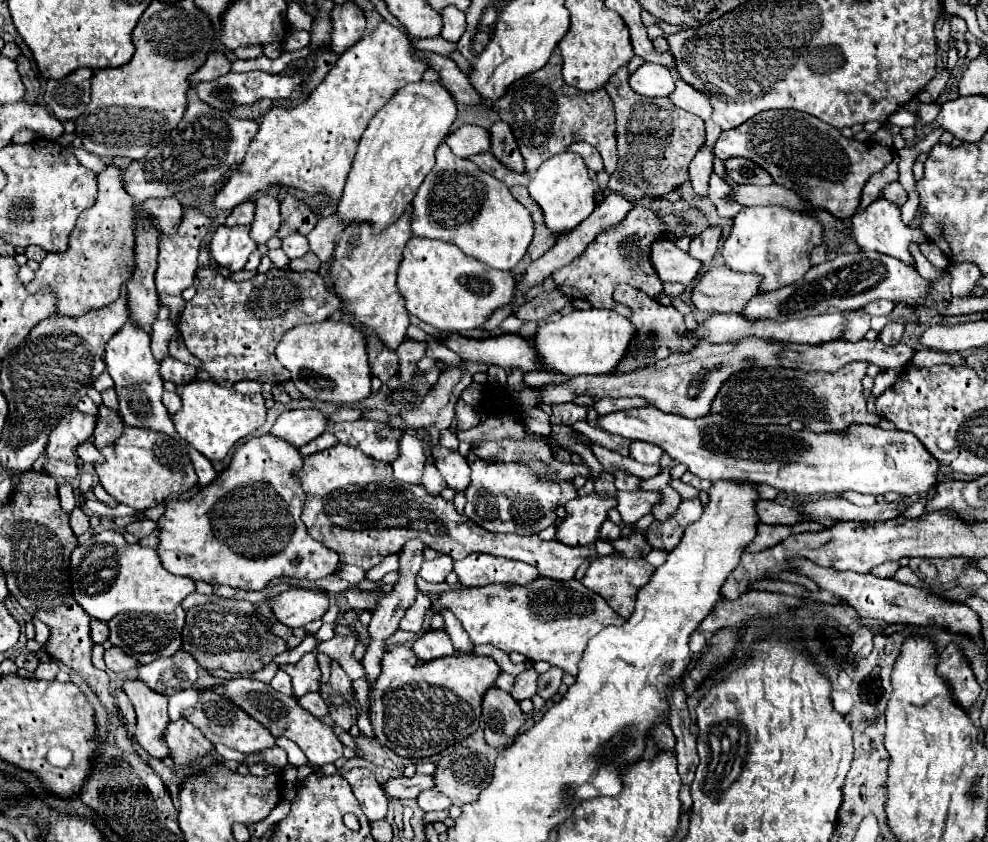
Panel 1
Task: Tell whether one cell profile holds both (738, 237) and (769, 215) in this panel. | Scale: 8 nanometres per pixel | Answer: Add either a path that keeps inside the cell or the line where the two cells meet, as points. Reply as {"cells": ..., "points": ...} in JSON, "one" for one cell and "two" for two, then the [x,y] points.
{"cells":"one","points":[[753,229]]}

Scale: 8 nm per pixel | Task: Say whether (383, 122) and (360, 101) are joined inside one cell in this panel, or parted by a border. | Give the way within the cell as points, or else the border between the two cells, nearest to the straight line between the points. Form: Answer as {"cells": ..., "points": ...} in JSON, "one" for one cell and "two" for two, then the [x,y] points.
{"cells":"two","points":[[351,166],[361,136],[367,130],[369,122],[375,117],[375,114],[391,101],[397,90],[404,88],[407,84],[420,82]]}

